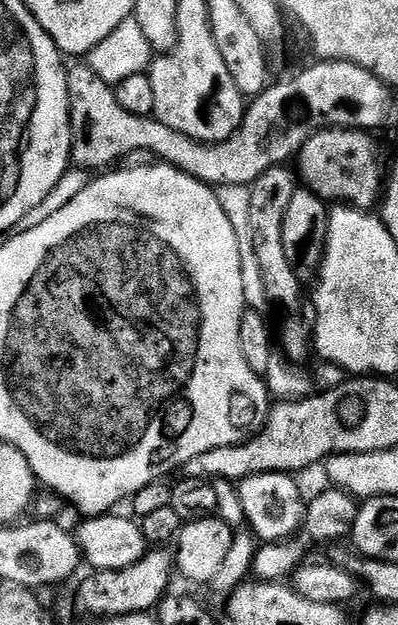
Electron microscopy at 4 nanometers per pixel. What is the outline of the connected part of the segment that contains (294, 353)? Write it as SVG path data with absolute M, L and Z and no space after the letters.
M277 165L254 184L249 186L252 195L252 247L256 247L256 259L260 259L260 271L264 271L264 283L275 306L282 308L282 345L285 353L295 363L306 363L312 357L314 348L314 310L308 300L308 293L302 290L302 281L298 278L298 269L288 263L288 255L284 251L284 215L292 204L292 195L300 187L299 178L293 168Z

